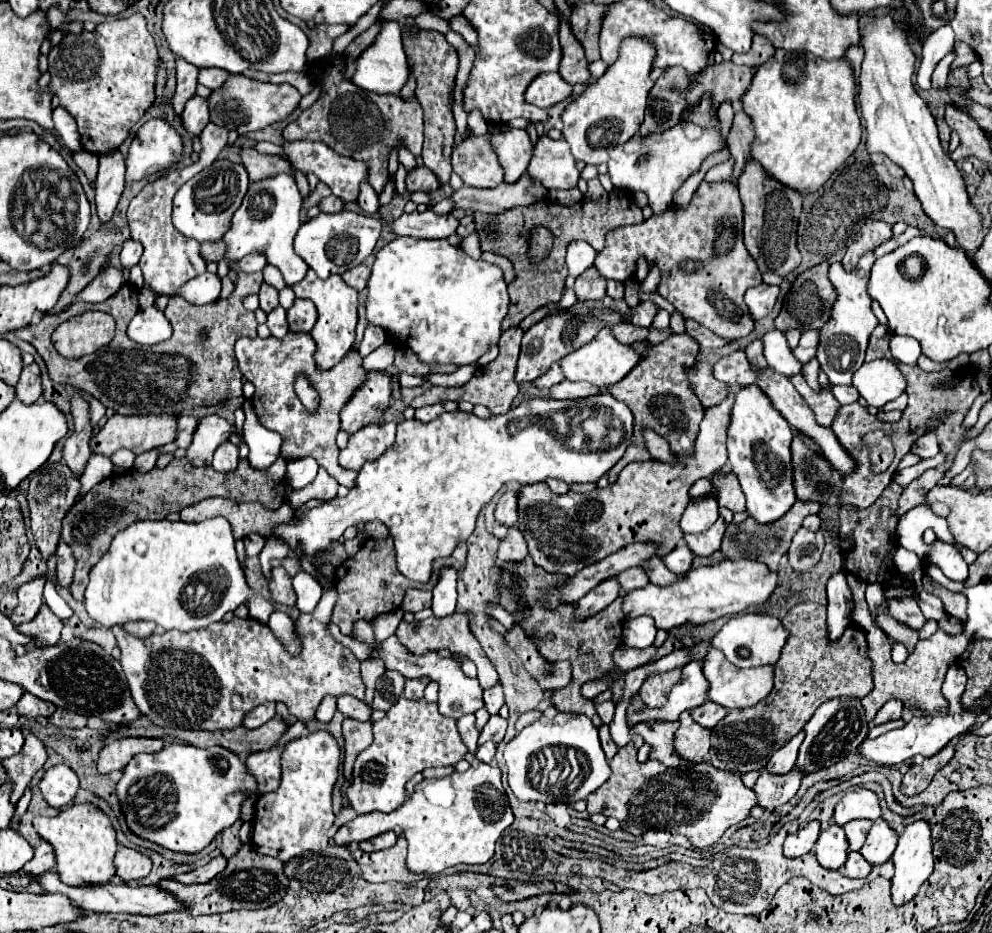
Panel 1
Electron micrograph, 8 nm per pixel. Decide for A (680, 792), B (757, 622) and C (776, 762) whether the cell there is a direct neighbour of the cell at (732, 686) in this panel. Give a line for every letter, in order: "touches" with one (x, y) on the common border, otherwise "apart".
A: apart
B: touches (734, 664)
C: apart

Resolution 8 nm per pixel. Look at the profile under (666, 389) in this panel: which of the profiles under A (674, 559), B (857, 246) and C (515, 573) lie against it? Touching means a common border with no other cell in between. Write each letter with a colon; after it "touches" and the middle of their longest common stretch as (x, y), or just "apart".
A: apart
B: apart
C: apart

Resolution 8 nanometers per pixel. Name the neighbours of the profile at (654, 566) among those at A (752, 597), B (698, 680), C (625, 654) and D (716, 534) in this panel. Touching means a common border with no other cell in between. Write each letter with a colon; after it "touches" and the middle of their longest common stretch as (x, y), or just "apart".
A: touches (665, 585)
B: apart
C: apart
D: apart

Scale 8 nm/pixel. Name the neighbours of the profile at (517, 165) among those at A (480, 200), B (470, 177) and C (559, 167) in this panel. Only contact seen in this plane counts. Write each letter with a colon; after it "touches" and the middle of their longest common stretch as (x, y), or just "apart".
A: touches (516, 180)
B: touches (496, 157)
C: touches (530, 159)

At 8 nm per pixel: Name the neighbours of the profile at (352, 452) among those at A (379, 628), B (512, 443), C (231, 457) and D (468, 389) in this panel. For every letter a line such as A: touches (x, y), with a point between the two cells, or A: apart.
A: apart
B: touches (383, 451)
C: apart
D: apart

